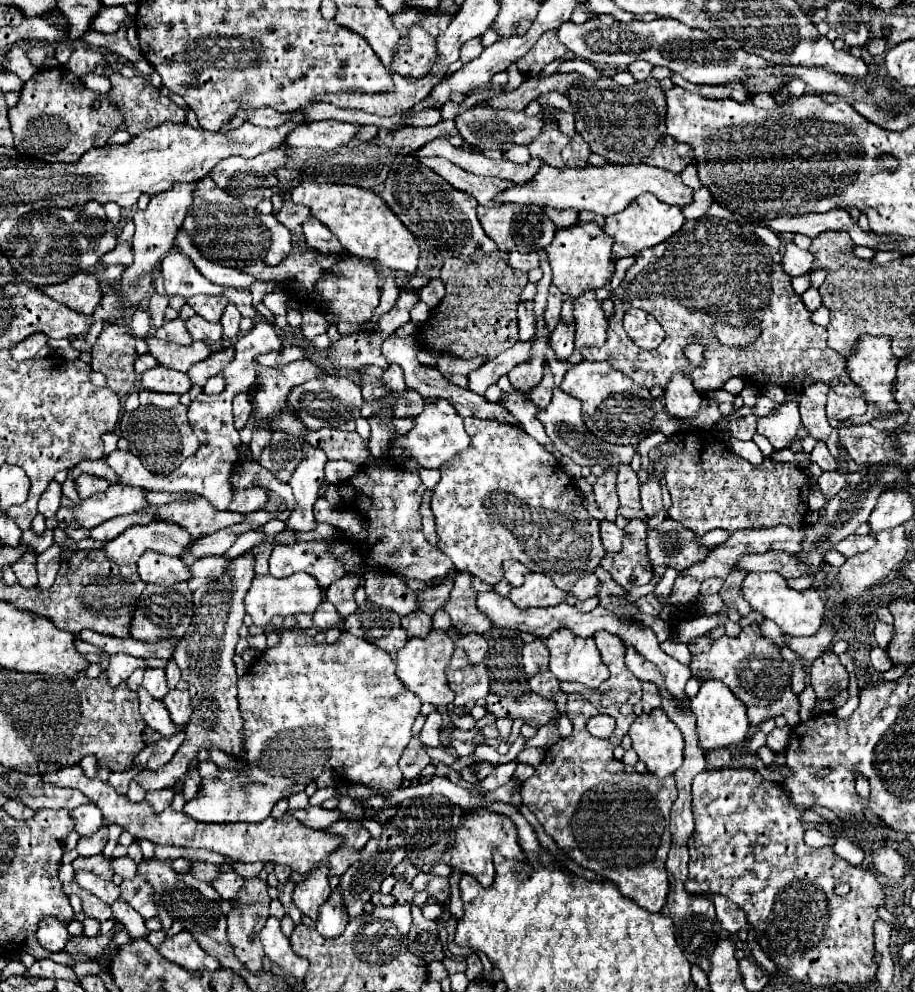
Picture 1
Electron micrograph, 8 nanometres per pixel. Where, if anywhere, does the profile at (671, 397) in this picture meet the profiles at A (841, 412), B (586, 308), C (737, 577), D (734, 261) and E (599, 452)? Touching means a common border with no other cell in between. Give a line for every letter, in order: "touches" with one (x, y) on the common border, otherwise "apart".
A: apart
B: apart
C: apart
D: touches (688, 377)
E: apart

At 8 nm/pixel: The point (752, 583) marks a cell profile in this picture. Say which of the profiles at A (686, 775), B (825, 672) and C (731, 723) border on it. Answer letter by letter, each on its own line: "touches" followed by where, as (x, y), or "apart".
A: apart
B: apart
C: apart

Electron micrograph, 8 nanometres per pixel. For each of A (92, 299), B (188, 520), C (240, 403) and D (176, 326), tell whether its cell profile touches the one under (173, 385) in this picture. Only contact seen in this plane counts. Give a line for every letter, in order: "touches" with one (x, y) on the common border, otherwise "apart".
A: apart
B: apart
C: apart
D: apart

